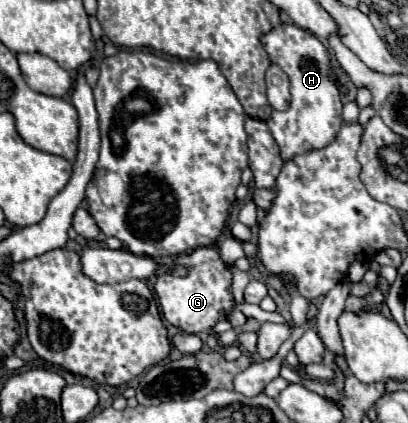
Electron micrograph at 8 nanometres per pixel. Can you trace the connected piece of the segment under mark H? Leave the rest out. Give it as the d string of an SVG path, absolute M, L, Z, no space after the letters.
M280 23L272 31L260 37L270 63L284 69L290 79L290 109L284 113L274 113L266 123L280 147L282 161L292 159L292 155L302 155L304 151L328 147L336 137L342 121L342 97L338 83L332 75L330 51L328 47L316 39L310 31L300 29L292 23Z

